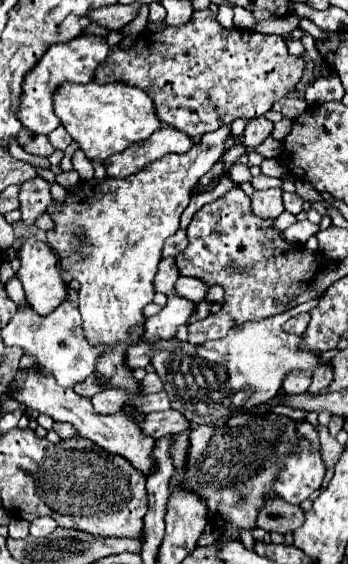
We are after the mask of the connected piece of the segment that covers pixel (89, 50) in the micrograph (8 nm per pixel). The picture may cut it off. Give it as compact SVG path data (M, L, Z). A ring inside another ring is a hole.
M79 35L69 43L59 43L59 45L53 45L49 51L45 51L45 55L25 75L21 85L21 103L19 103L17 119L23 123L23 127L43 135L57 129L61 121L57 121L53 113L53 101L51 101L55 89L59 87L61 81L81 81L81 83L93 81L93 73L97 65L105 61L107 53L109 53L109 45L105 37L99 37L99 35Z

